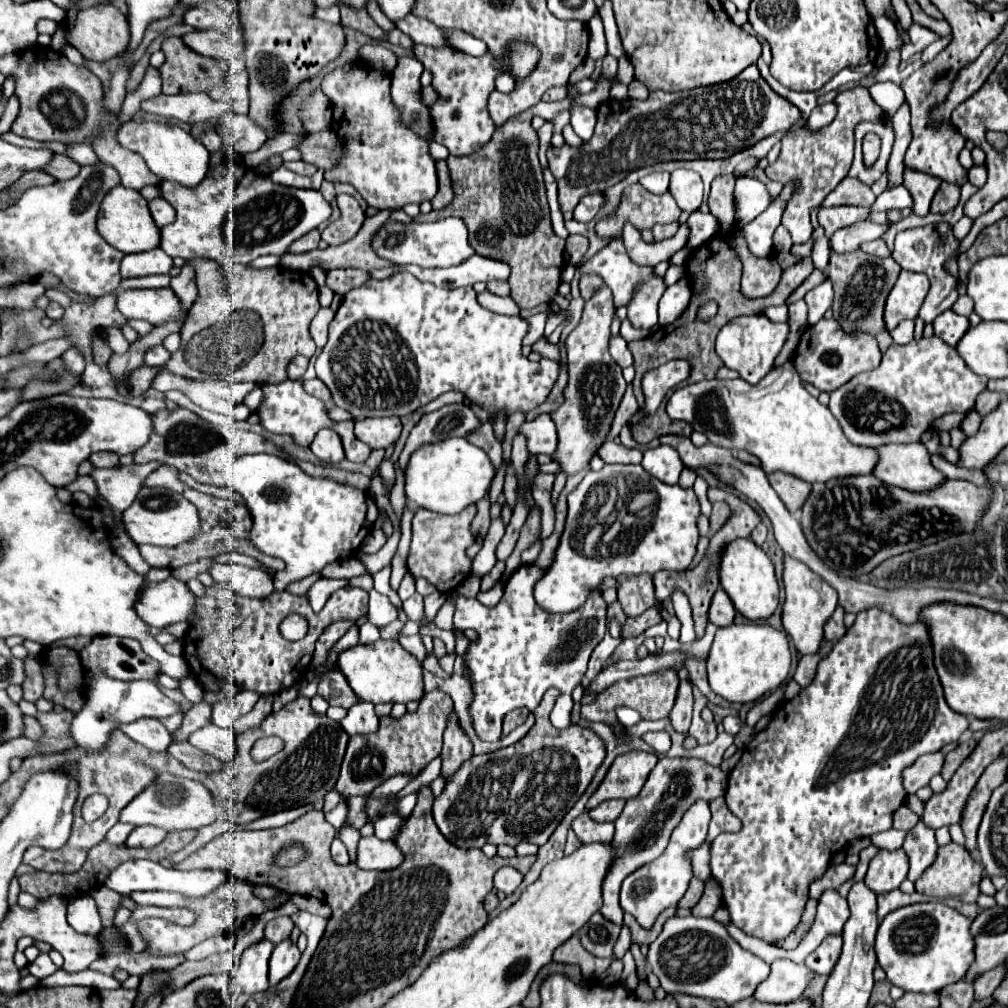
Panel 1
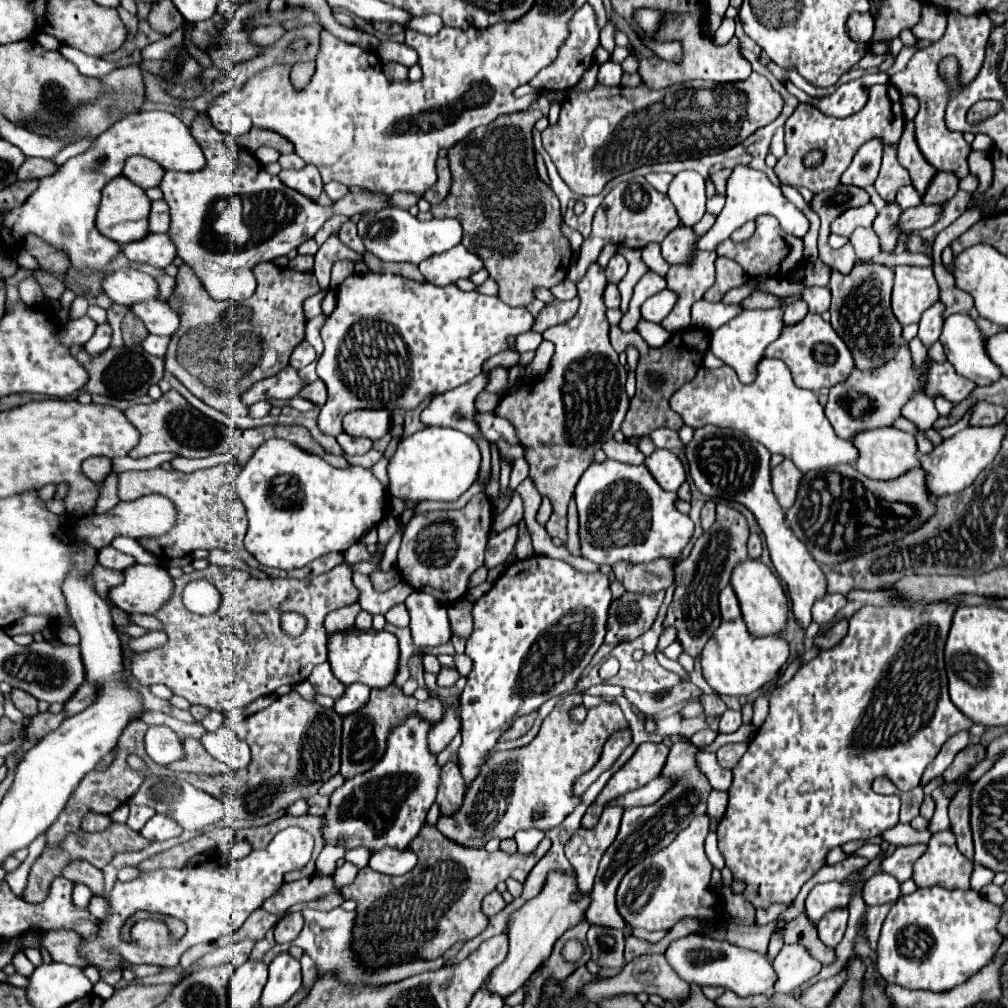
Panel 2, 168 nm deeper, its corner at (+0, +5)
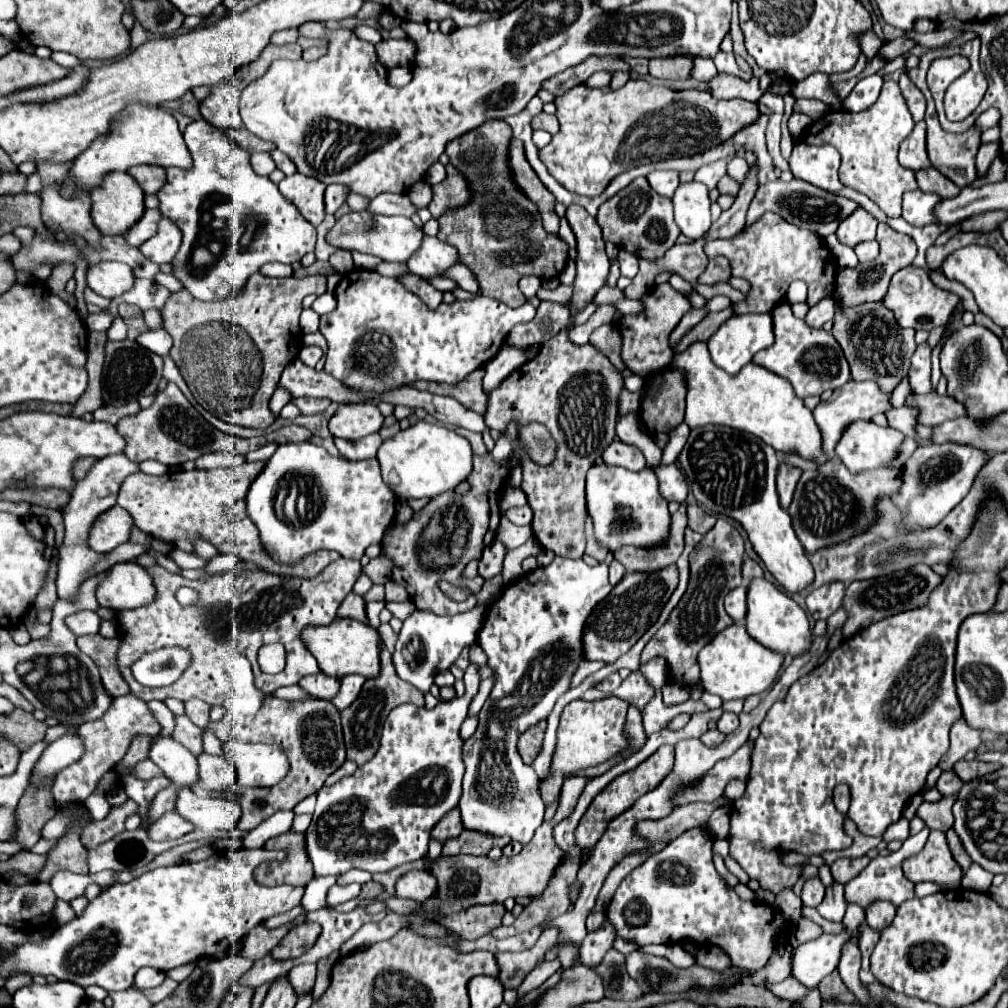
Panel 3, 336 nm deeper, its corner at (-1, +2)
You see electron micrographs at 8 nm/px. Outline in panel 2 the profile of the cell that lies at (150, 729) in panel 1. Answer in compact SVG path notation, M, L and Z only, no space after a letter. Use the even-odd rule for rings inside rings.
M150 726L144 740L148 756L158 764L170 764L182 758L182 740L168 726Z

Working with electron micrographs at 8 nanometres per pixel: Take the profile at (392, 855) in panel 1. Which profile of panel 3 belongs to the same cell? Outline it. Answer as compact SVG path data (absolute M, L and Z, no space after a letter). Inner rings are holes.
M425 871L407 873L397 881L397 893L399 893L397 897L425 903L429 901L429 897L437 895L437 879Z

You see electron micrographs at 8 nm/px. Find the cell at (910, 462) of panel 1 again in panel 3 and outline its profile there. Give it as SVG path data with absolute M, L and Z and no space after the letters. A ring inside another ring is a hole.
M853 421L841 435L835 453L849 471L861 473L893 461L903 439L905 435L891 427L879 427L871 421Z

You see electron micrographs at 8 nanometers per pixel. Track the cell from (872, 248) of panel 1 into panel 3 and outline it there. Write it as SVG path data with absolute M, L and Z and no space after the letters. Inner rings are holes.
M865 241L865 243L859 243L855 247L855 253L859 257L859 263L867 263L867 261L873 261L879 253L879 245L877 241Z

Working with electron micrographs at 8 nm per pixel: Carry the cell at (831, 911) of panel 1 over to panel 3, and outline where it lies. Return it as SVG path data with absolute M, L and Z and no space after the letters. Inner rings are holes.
M811 877L811 879L805 881L803 891L801 891L801 901L803 901L803 905L807 905L807 907L817 907L817 905L821 903L823 895L825 895L825 887L823 887L823 883L821 883L819 877Z

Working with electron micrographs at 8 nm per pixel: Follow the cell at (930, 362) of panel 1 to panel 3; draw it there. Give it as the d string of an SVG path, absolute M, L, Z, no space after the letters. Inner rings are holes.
M849 381L843 387L835 389L833 395L829 397L829 401L819 403L813 409L813 417L817 421L817 427L821 429L823 435L823 445L825 445L825 453L833 453L837 441L841 439L841 433L845 431L845 427L855 421L855 419L871 419L877 413L885 413L887 409L891 409L889 405L889 395L881 393L877 385L873 385L873 381Z

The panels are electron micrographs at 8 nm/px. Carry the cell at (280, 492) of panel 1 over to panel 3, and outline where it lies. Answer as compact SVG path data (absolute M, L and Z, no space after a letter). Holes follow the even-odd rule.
M309 441L279 445L261 475L253 481L247 495L247 513L261 533L263 547L281 563L295 563L297 559L319 549L337 551L347 559L361 559L369 545L381 541L383 531L395 517L395 507L397 497L383 483L377 459L349 461L333 457L323 447Z

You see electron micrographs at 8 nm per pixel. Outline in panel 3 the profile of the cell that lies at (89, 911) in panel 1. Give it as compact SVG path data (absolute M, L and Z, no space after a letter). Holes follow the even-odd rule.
M59 871L49 881L53 893L63 901L71 901L75 897L81 897L85 887L91 883L97 883L97 875L77 875L71 871Z

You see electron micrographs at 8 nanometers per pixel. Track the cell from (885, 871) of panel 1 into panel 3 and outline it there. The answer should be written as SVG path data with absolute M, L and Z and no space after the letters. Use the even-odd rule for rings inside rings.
M879 901L879 903L873 903L867 911L867 925L873 929L873 931L883 931L895 917L895 907L887 901Z

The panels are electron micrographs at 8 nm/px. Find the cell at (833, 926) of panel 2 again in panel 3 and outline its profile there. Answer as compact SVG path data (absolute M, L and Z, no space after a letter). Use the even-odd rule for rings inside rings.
M833 881L831 887L827 887L825 897L821 905L817 905L817 911L829 919L829 921L841 921L845 915L845 897L843 897L843 885Z

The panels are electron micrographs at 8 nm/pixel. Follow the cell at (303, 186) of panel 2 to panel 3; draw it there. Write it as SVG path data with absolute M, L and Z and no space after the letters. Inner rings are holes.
M295 173L291 177L285 177L279 183L279 191L287 201L291 201L297 207L297 211L313 227L317 227L323 221L323 217L325 217L325 203L323 203L325 185L321 181Z

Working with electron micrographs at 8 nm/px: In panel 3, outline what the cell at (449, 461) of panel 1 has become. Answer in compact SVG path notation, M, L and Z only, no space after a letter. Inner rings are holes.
M417 421L409 429L399 431L391 439L385 439L377 451L377 459L381 463L383 481L399 499L431 499L443 491L455 489L461 481L467 479L473 467L473 451L469 441L447 427L427 421Z

